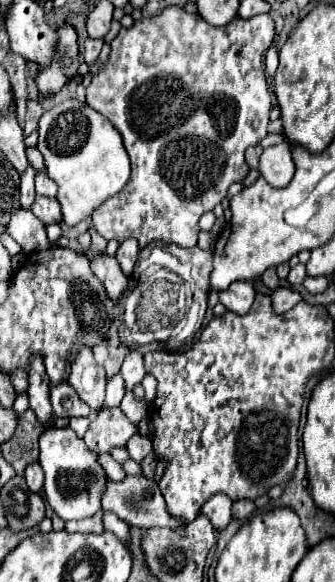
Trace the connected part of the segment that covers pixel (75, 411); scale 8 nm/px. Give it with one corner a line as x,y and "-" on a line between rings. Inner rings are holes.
65,381
51,387
51,407
57,417
87,417
91,413
89,405
83,403

